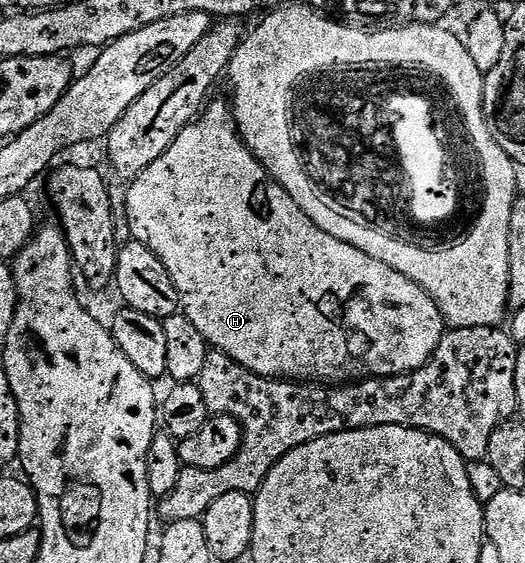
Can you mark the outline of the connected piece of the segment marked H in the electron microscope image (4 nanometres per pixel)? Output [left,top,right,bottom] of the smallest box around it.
[128,99,446,386]

